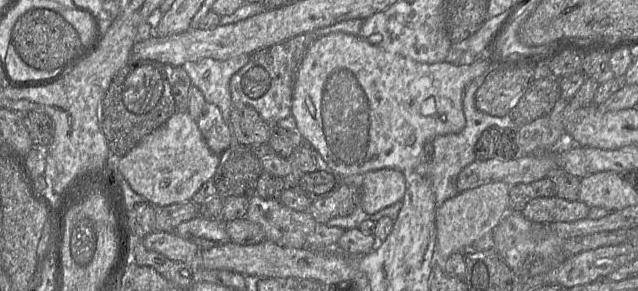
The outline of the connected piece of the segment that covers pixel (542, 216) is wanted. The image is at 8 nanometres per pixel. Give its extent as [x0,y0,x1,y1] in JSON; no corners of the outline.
[523,196,590,223]

